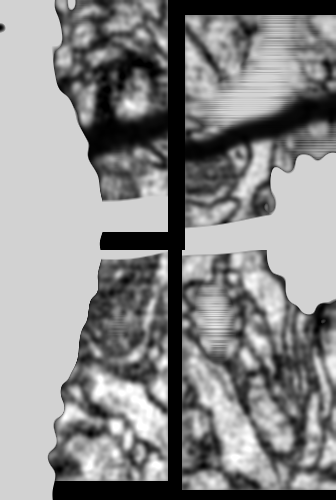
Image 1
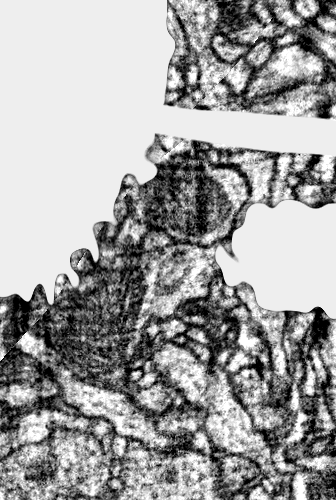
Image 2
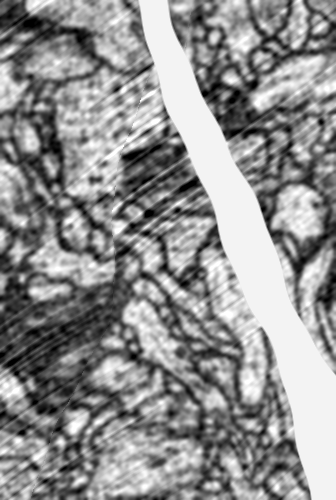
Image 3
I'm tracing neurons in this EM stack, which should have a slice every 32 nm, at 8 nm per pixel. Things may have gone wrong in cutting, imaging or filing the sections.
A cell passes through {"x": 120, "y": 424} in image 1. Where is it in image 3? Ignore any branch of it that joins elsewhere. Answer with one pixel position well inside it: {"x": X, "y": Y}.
{"x": 77, "y": 420}

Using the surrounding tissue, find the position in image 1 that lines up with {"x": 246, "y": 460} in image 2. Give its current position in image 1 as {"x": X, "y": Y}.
{"x": 253, "y": 481}

